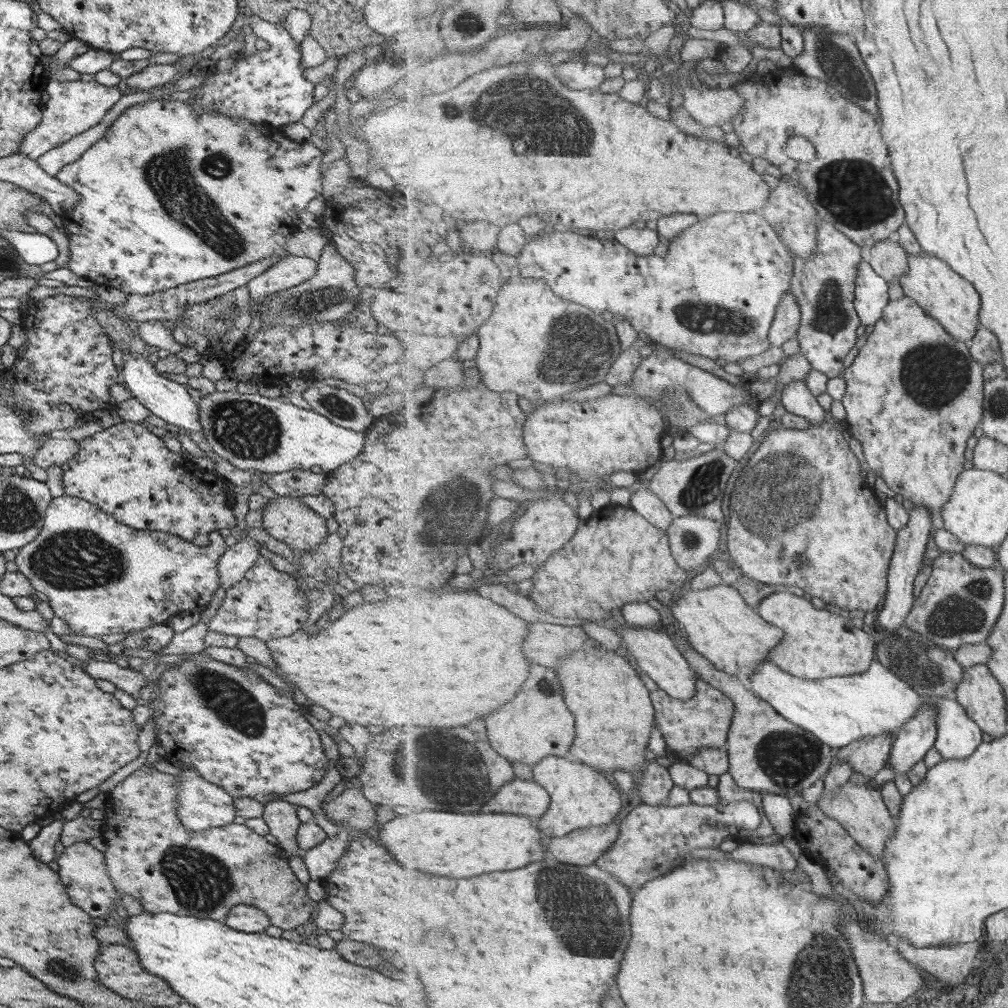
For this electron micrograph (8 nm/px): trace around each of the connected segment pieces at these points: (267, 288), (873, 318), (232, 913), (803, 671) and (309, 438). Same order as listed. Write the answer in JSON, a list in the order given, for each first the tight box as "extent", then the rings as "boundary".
[{"extent":[246,254,316,305],"boundary":[[[288,254],[271,264],[268,270],[246,282],[248,296],[254,305],[261,305],[269,295],[305,282],[315,270],[316,261],[311,258]]]},{"extent":[856,262,889,326],"boundary":[[[862,262],[856,278],[856,309],[866,326],[874,325],[889,304],[889,286],[869,262]]]},{"extent":[221,905,270,933],"boundary":[[[251,905],[232,906],[221,922],[244,933],[261,933],[270,925],[266,914]]]},{"extent":[757,590,877,680],"boundary":[[[779,590],[763,599],[757,614],[786,632],[781,644],[771,651],[769,660],[789,674],[809,680],[863,674],[876,660],[877,633],[867,633],[835,612],[817,610],[813,602],[793,592]]]},{"extent":[197,389,364,474],"boundary":[[[234,389],[202,395],[197,402],[198,421],[203,440],[221,459],[236,469],[277,474],[289,470],[308,470],[318,466],[329,474],[357,456],[364,443],[364,433],[333,424],[311,409],[299,408],[278,397],[269,399],[255,394],[241,394]]]}]

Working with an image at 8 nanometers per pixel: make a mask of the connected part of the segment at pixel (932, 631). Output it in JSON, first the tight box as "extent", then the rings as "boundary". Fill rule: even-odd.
{"extent":[906,551,1005,651],"boundary":[[[939,551],[940,555],[935,557],[931,563],[933,567],[933,572],[930,576],[926,577],[924,589],[922,590],[922,594],[916,598],[916,603],[911,610],[910,615],[906,618],[906,626],[915,633],[919,633],[923,638],[927,638],[929,641],[932,641],[935,645],[944,646],[946,649],[955,651],[959,650],[962,645],[975,645],[980,642],[987,641],[991,636],[997,621],[1000,620],[1001,613],[1004,612],[1005,606],[1005,573],[1000,568],[984,568],[973,565],[969,563],[969,559],[964,557],[963,553],[954,553],[947,551]]]}

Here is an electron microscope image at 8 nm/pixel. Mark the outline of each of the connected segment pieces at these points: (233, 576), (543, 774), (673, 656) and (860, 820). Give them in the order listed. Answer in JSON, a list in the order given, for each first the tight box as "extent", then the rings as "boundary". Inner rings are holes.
[{"extent":[217,536,259,592],"boundary":[[[248,536],[244,540],[238,538],[235,544],[225,547],[217,561],[218,586],[226,592],[235,583],[241,582],[244,572],[259,557],[258,542]]]},{"extent":[533,756,623,837],"boundary":[[[549,756],[533,766],[533,779],[544,786],[552,801],[540,818],[538,828],[549,837],[567,836],[581,828],[611,824],[623,810],[619,790],[609,782],[610,776],[569,756]]]},{"extent":[617,624,699,700],"boundary":[[[629,624],[621,625],[617,630],[622,636],[622,650],[626,650],[636,659],[639,670],[646,674],[663,690],[666,690],[672,697],[681,700],[693,699],[697,690],[699,675],[695,673],[686,656],[676,645],[673,636],[661,632],[655,626],[651,628]]]},{"extent":[814,781,898,862],"boundary":[[[849,781],[845,786],[837,790],[824,789],[820,799],[814,807],[822,810],[831,818],[841,821],[841,824],[849,831],[854,839],[874,858],[885,862],[884,854],[887,850],[888,840],[898,830],[897,819],[892,815],[884,795],[880,789],[867,788],[864,784]]]}]

